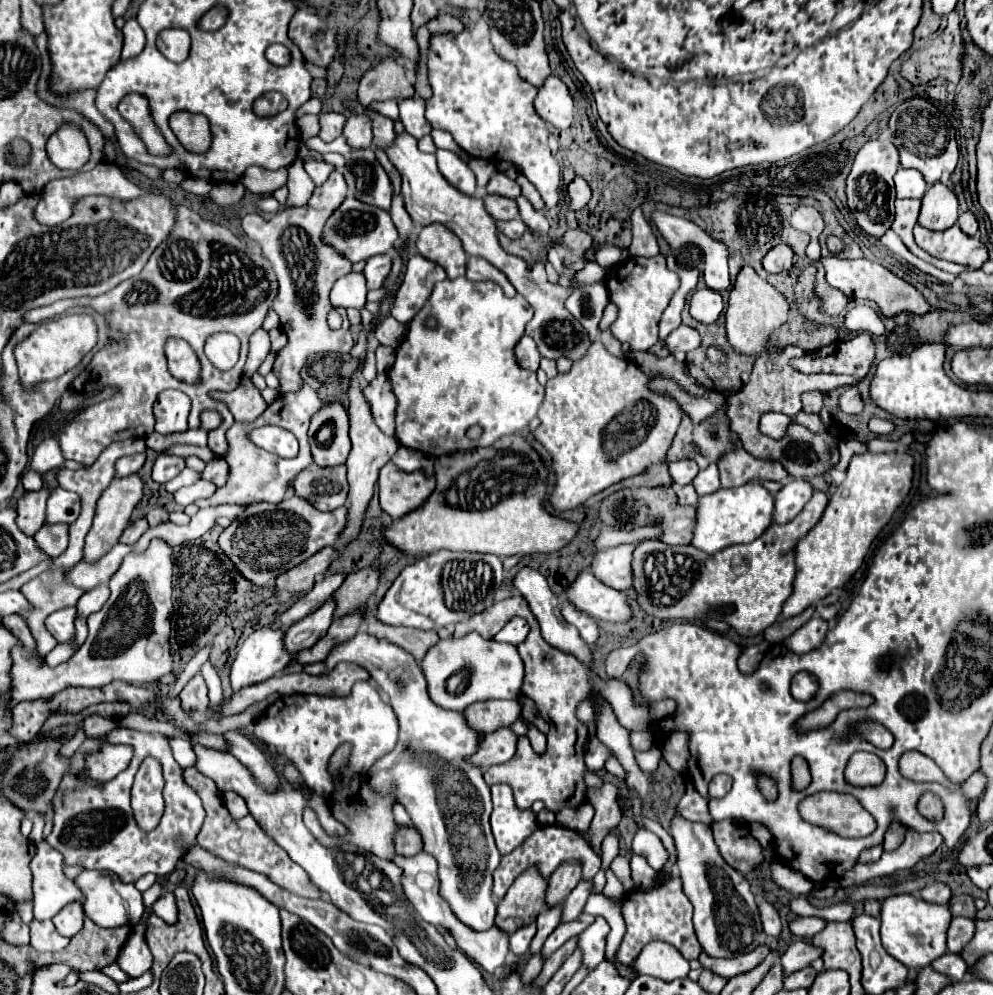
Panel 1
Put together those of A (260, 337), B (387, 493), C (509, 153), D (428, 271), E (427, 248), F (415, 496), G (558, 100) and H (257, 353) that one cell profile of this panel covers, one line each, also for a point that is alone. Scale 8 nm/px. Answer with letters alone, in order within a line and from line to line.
A H
B F
C
D
E
G

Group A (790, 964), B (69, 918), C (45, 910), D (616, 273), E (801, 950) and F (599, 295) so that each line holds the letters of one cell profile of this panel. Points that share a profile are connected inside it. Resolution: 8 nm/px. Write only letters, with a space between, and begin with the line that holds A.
A E
B
C
D
F

